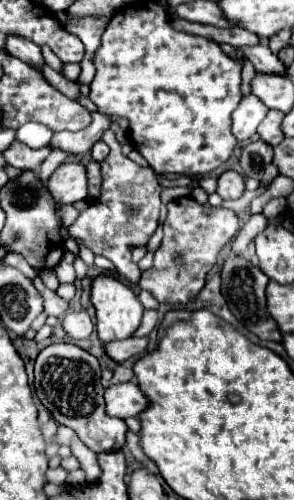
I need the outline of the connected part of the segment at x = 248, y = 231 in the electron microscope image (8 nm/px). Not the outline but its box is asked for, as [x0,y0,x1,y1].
[232,215,270,255]

